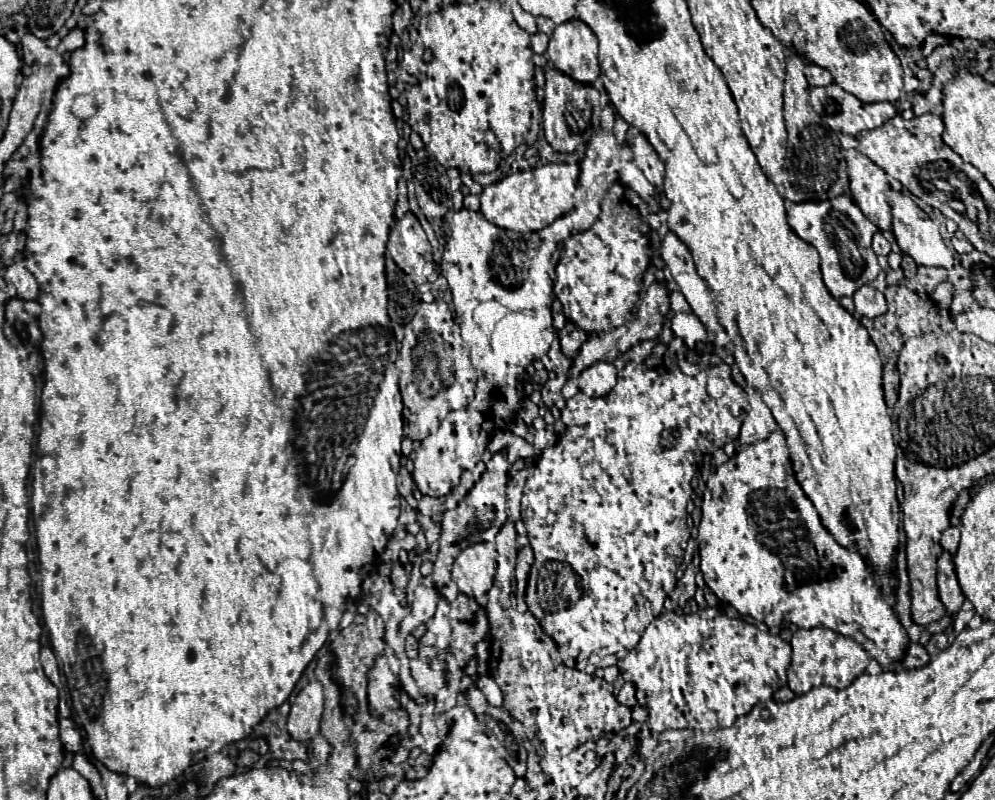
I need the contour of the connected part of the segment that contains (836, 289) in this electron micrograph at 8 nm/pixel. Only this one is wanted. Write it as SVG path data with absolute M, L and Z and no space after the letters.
M836 197L832 201L820 203L794 203L788 209L788 223L802 241L812 245L820 253L824 285L828 287L832 297L852 297L858 287L870 283L876 277L878 265L874 253L870 251L872 233L876 231L876 227L862 215L862 211L852 205L848 197Z

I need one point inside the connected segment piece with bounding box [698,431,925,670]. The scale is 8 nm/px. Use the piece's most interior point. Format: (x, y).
(755, 517)

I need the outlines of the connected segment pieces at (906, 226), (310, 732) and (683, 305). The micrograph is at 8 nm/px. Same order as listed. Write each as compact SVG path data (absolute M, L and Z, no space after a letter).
M890 189L888 191L888 199L892 205L892 233L894 233L894 241L898 245L898 249L902 251L902 255L908 255L916 261L916 265L924 265L924 267L952 267L952 251L950 247L942 241L938 227L934 225L932 219L928 219L916 205L914 201L896 191Z
M310 681L298 695L290 709L286 731L296 741L310 741L314 735L320 733L320 721L322 721L322 709L324 709L324 693L322 685L318 681Z
M668 291L668 305L670 305L672 313L688 311L688 303L684 301L684 297L678 291Z

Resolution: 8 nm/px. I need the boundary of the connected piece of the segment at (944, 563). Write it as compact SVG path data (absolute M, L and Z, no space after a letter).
M942 551L936 557L936 585L938 585L938 597L940 597L942 605L946 605L946 611L954 615L960 609L964 595L956 581L956 575L952 569L952 559L946 551Z

